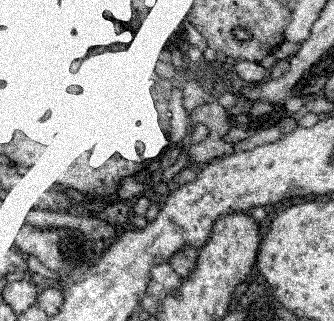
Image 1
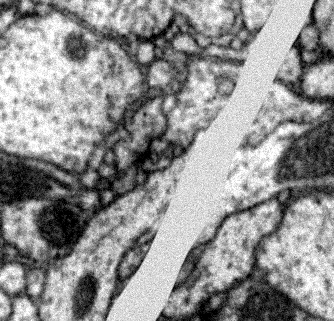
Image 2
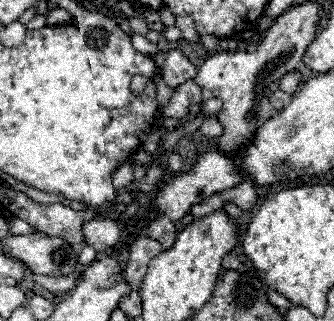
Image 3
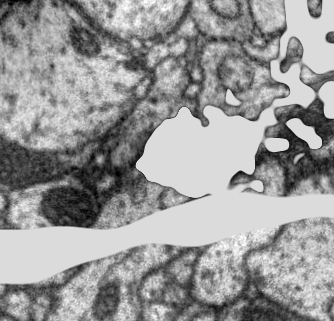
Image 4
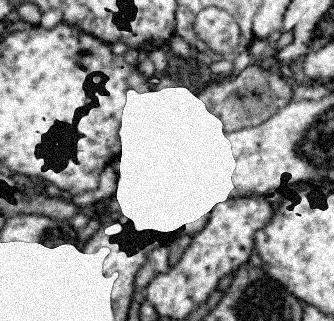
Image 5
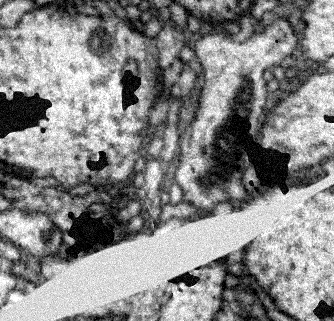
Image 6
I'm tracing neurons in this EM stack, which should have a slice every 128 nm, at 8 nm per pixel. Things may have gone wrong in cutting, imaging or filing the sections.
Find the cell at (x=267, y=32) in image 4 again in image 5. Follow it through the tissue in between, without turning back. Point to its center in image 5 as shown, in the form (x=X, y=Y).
(x=270, y=20)

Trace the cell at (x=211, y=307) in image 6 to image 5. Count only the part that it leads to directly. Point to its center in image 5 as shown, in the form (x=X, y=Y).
(x=217, y=250)

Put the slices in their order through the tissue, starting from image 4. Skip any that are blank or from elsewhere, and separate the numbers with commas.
4, 2, 5, 1, 3, 6

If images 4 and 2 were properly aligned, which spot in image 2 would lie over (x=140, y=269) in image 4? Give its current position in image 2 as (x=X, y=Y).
(x=125, y=246)

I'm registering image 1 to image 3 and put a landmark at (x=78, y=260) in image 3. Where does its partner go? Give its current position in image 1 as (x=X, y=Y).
(x=87, y=257)

